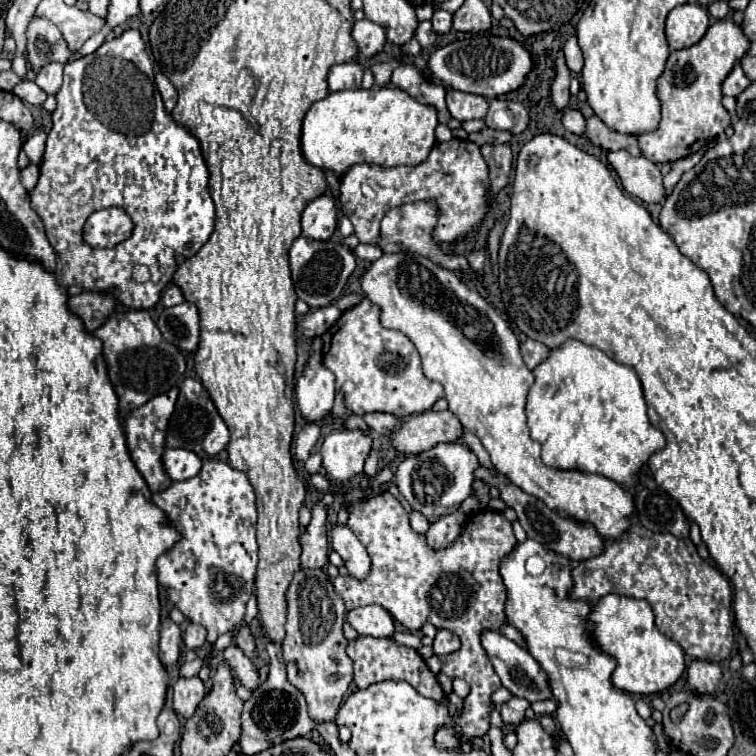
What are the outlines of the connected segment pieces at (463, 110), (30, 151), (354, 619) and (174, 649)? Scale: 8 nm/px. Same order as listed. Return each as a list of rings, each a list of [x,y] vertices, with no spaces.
[[[446,91],[446,103],[450,109],[450,115],[458,121],[468,121],[468,119],[482,119],[486,117],[488,111],[488,101],[482,95],[472,95],[472,93],[462,93],[462,91]]]
[[[36,133],[32,137],[28,137],[22,145],[24,153],[28,155],[28,159],[34,163],[34,165],[40,165],[42,161],[42,155],[44,155],[44,139],[46,139],[46,133]]]
[[[366,605],[346,611],[346,621],[360,633],[372,637],[390,637],[394,633],[394,621],[384,607]]]
[[[170,617],[162,619],[162,625],[160,625],[160,659],[166,667],[170,667],[178,661],[180,645],[182,645],[180,627]]]

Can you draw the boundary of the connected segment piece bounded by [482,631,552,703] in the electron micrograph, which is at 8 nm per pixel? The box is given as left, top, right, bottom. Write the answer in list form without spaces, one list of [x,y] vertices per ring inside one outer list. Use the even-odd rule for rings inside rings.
[[[484,631],[484,635],[482,635],[482,645],[484,645],[484,649],[488,651],[490,661],[492,661],[492,665],[494,665],[494,671],[498,673],[502,685],[504,685],[508,691],[512,691],[512,695],[524,697],[524,699],[528,699],[530,703],[534,703],[534,701],[546,701],[546,699],[552,697],[550,679],[548,679],[548,675],[542,671],[540,663],[528,653],[528,649],[518,647],[514,641],[506,639],[502,633],[496,633],[496,631]]]

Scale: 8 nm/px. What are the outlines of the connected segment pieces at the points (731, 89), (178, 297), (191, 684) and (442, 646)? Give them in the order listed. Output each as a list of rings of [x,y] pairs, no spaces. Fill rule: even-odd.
[[[736,63],[734,69],[728,73],[728,77],[722,81],[722,93],[730,97],[738,97],[748,85],[750,85],[750,79],[744,75],[742,67]]]
[[[168,285],[166,291],[162,293],[162,303],[164,303],[164,307],[174,307],[174,305],[180,305],[182,301],[184,301],[182,291],[180,291],[176,285]]]
[[[198,675],[194,677],[180,677],[174,683],[174,711],[182,717],[192,717],[198,703],[204,699],[206,691],[204,691],[204,683]]]
[[[440,629],[438,635],[434,637],[432,649],[434,649],[436,655],[454,653],[456,649],[460,649],[460,639],[458,639],[454,633],[450,633],[450,631],[446,631],[446,629]]]

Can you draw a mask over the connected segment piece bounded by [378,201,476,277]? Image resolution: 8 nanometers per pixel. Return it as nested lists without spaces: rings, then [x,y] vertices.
[[[416,201],[416,203],[406,203],[402,207],[390,209],[384,219],[382,219],[382,237],[378,247],[384,253],[398,253],[398,251],[412,251],[418,255],[424,255],[428,259],[432,259],[434,263],[450,269],[450,271],[462,271],[468,273],[470,277],[476,277],[468,265],[468,261],[464,257],[458,257],[452,253],[448,243],[434,243],[430,237],[430,231],[436,227],[436,209],[432,203],[428,201]]]

